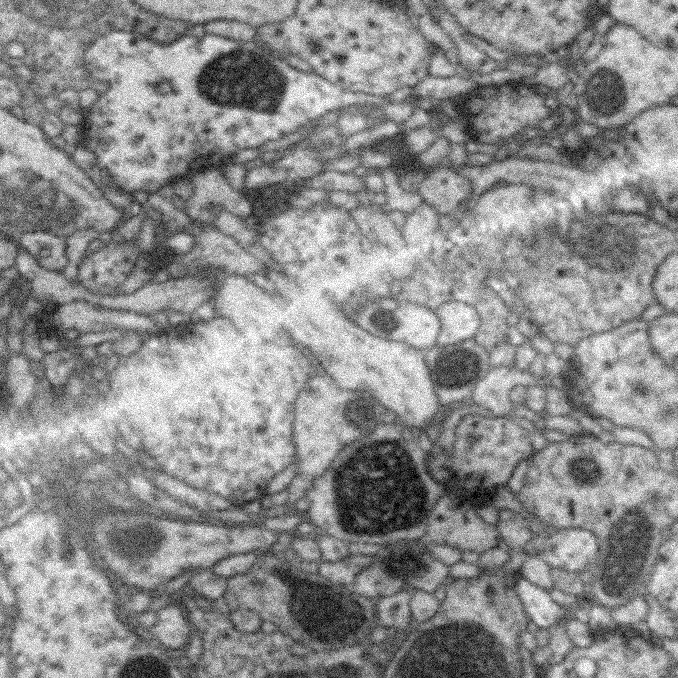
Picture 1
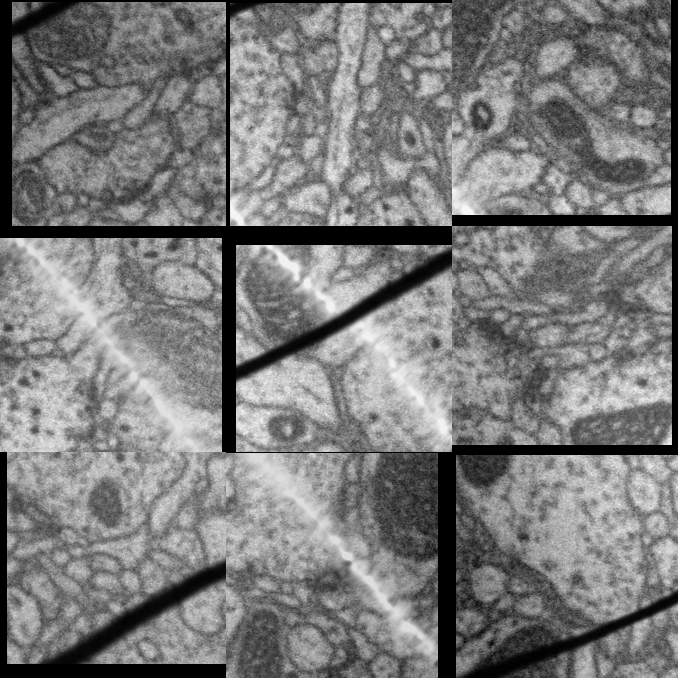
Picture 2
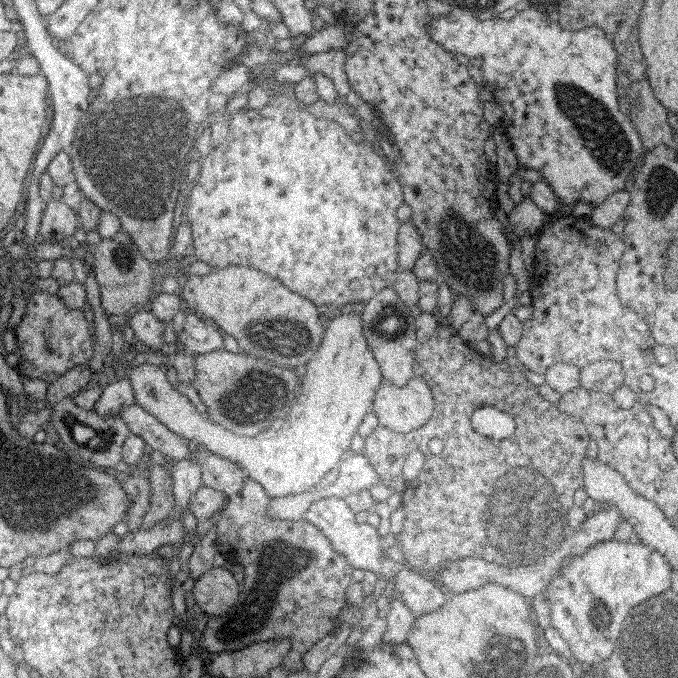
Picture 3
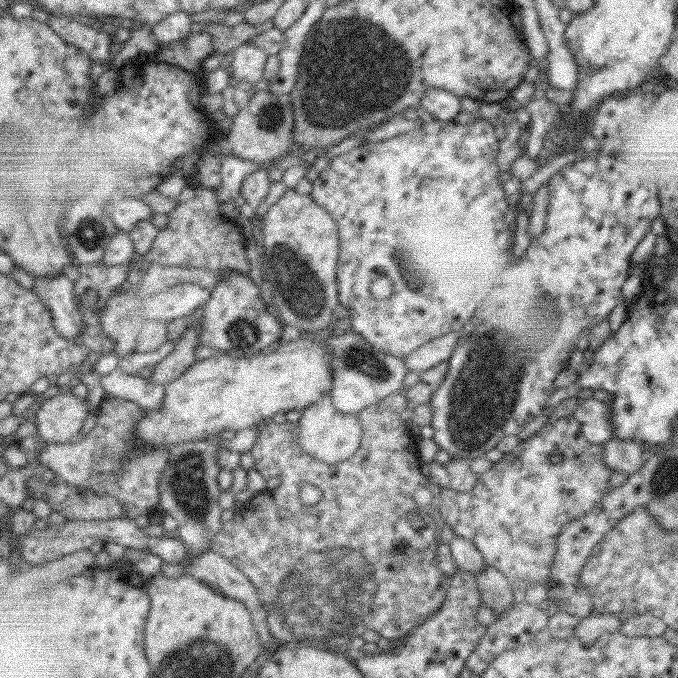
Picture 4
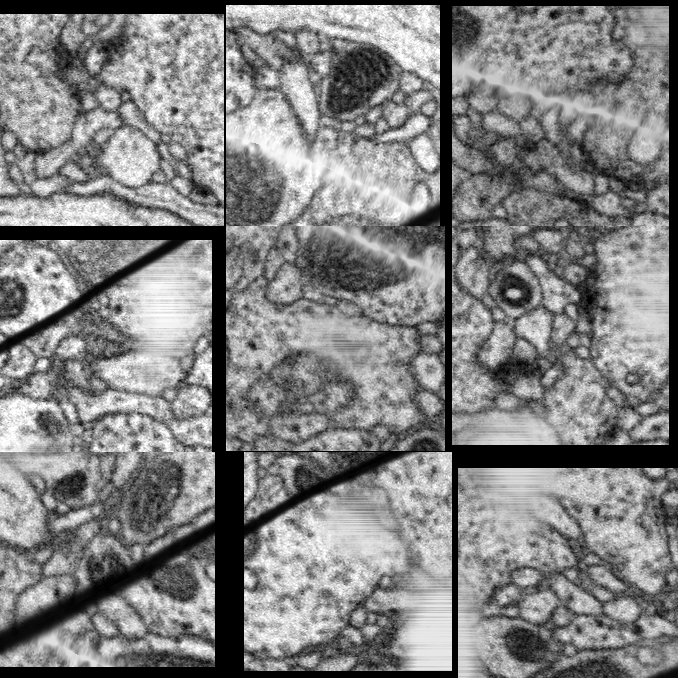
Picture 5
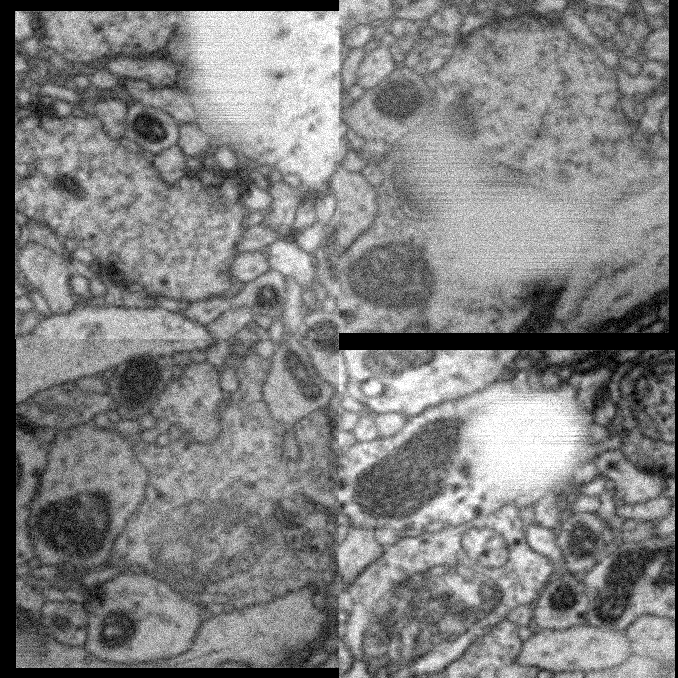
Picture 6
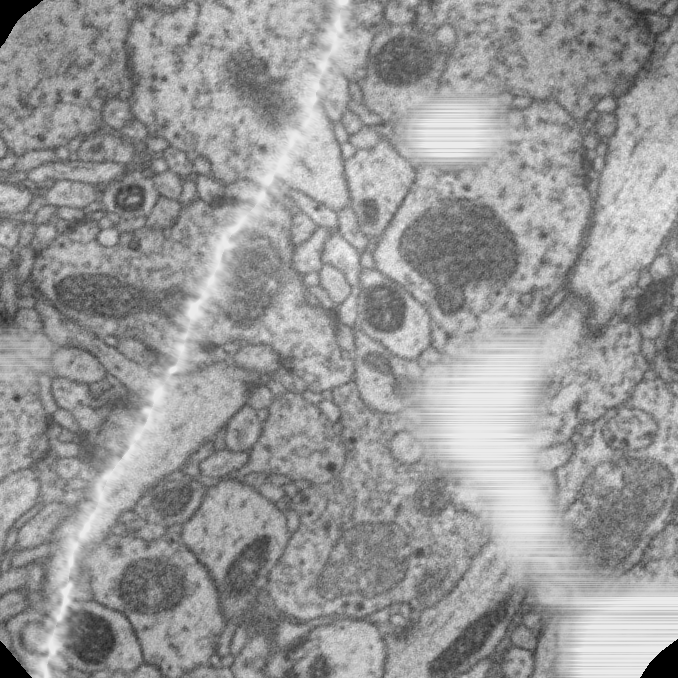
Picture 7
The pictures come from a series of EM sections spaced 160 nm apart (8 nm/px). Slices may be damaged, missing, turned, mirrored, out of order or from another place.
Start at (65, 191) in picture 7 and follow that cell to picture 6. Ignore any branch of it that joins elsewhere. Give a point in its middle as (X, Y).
(112, 112)

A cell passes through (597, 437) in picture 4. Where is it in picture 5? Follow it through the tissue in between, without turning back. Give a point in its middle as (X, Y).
(428, 369)

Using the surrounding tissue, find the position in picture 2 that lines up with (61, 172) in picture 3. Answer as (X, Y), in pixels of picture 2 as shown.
(533, 605)

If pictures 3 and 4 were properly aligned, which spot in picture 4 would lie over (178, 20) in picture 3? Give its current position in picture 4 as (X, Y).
(472, 18)

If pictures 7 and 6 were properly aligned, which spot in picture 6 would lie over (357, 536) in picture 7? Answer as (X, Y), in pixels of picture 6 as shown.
(214, 512)

